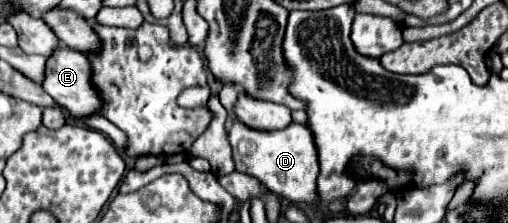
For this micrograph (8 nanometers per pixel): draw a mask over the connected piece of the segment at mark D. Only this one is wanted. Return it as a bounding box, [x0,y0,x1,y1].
[227,118,319,204]

